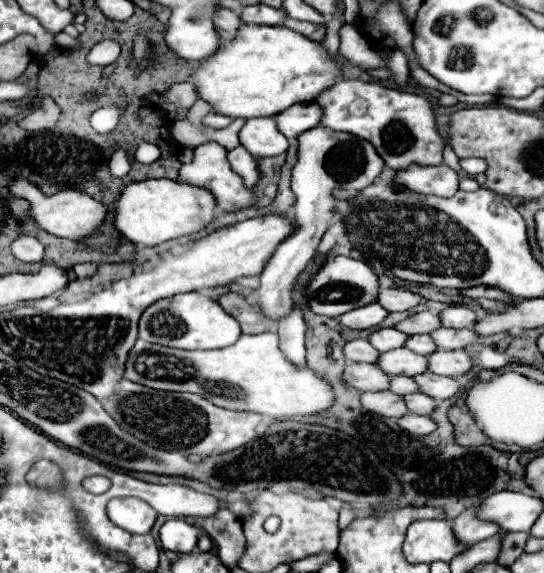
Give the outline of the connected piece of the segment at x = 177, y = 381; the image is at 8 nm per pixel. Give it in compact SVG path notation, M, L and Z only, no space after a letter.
M264 332L264 334L242 334L240 340L232 346L220 348L220 350L176 350L166 348L158 344L150 344L146 340L138 340L136 346L130 352L130 360L126 364L126 378L132 382L138 382L142 386L154 388L154 390L168 390L168 392L194 392L204 396L216 406L230 408L230 410L248 410L258 412L264 416L272 416L276 420L292 420L294 416L310 416L326 412L334 406L336 394L328 380L322 376L316 376L314 370L308 366L296 366L292 364L278 346L278 334L276 332Z

